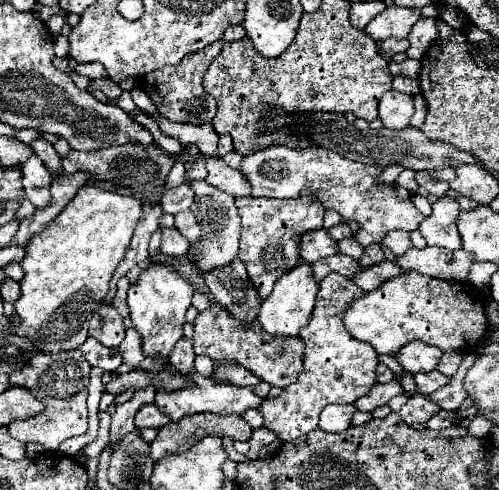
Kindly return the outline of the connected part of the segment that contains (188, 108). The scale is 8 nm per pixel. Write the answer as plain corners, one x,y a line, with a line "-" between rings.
215,40
213,44
205,46
203,50
197,50
193,54
185,56
179,64
159,68
159,70
155,70
155,72
151,72
143,78
141,88
149,94
153,104
157,104
159,112
167,120
171,120
171,122
189,122
189,124
209,124
213,120
217,106
215,106
215,100
203,90
201,80
203,80
203,74
205,74
207,66
221,52
223,44
225,44
223,40

